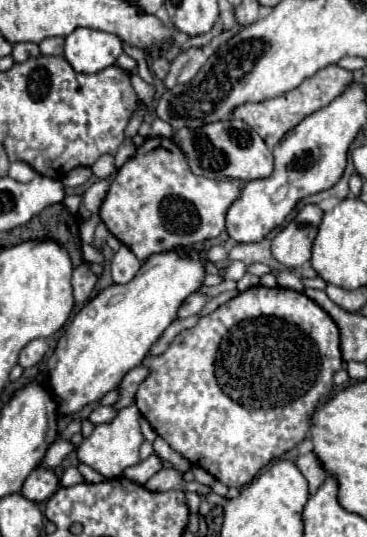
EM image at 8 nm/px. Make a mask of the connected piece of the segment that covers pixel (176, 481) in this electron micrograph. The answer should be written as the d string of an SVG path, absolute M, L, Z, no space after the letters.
M163 468L153 478L149 478L143 486L151 492L167 492L167 490L187 492L187 490L191 490L191 492L197 492L201 498L205 498L211 492L209 486L201 486L199 482L185 482L183 474L177 472L175 468Z

